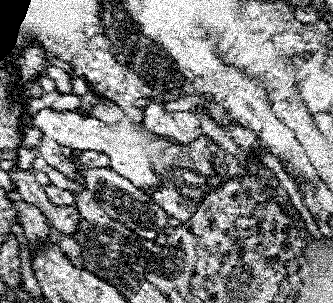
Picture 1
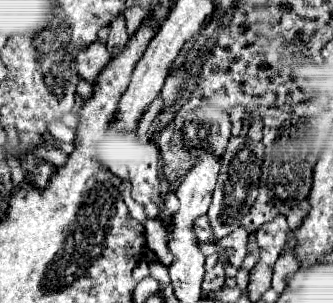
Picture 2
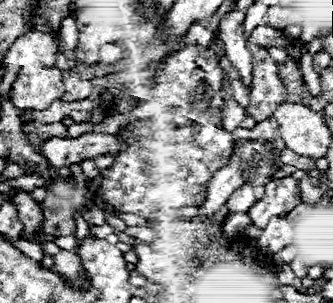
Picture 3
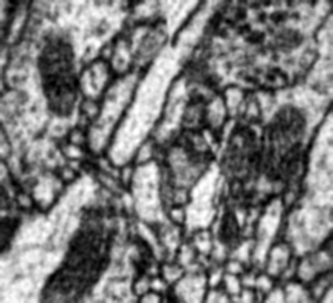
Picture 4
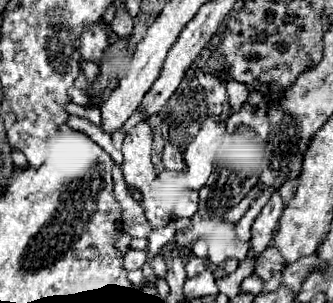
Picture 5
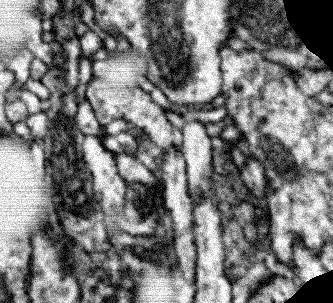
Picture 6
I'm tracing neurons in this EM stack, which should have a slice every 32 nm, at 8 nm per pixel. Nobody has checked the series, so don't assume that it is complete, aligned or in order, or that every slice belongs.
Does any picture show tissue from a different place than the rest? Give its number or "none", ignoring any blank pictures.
3

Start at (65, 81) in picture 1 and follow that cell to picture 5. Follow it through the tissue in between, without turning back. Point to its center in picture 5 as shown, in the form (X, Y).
(136, 259)

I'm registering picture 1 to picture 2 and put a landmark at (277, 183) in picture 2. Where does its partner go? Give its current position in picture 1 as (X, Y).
(113, 243)

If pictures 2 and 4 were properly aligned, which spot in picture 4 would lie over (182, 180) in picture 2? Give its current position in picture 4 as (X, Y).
(186, 195)

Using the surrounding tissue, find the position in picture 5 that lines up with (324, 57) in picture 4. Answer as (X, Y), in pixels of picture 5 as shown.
(331, 61)

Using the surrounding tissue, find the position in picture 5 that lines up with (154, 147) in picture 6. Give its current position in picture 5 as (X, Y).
(150, 137)

